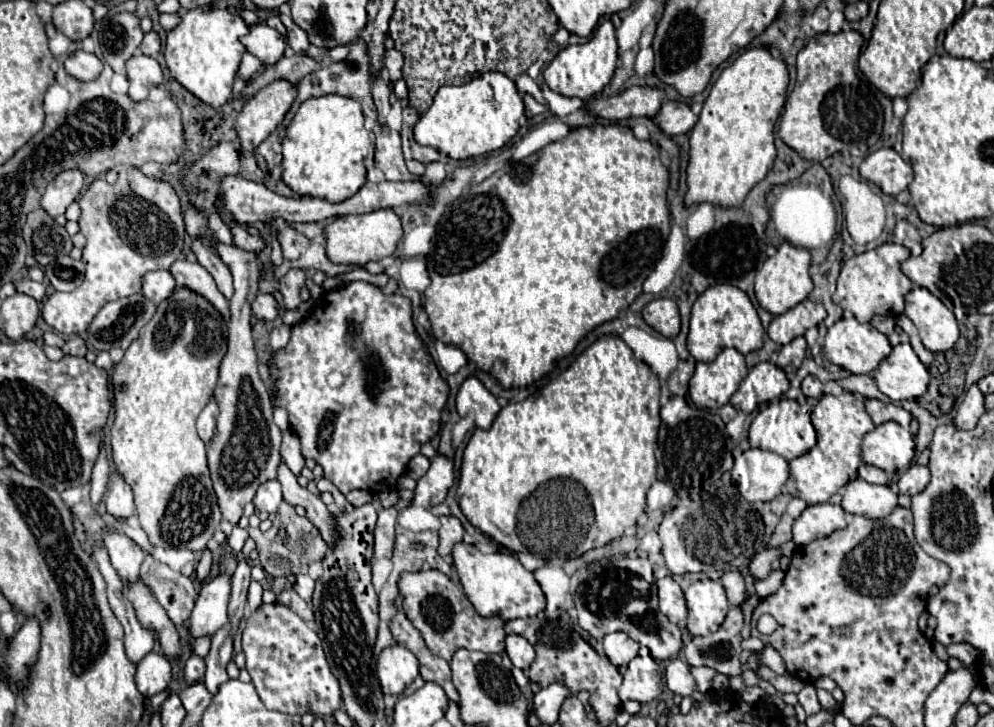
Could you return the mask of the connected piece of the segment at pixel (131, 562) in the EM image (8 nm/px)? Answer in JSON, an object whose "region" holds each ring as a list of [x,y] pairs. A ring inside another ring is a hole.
{"region":[[[112,529],[102,533],[102,541],[104,541],[104,547],[108,549],[112,567],[118,571],[118,575],[126,583],[132,583],[134,579],[138,579],[140,563],[146,553],[130,537]]]}

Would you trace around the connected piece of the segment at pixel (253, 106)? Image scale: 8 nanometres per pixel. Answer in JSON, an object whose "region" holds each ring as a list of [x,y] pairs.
{"region":[[[278,79],[248,99],[236,119],[240,149],[254,151],[282,123],[286,111],[296,99],[296,93],[296,85],[286,79]]]}

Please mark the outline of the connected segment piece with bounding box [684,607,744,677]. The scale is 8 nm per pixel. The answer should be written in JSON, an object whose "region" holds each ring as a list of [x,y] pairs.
{"region":[[[730,607],[726,621],[722,627],[708,635],[708,637],[694,637],[686,647],[684,655],[690,665],[706,665],[716,669],[718,673],[724,673],[728,677],[742,671],[740,665],[740,641],[742,641],[742,625],[744,625],[744,613],[742,607]]]}

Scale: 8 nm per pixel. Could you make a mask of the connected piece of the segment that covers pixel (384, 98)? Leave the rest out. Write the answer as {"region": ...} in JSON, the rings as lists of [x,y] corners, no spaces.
{"region":[[[376,77],[374,83],[372,83],[372,97],[374,97],[374,105],[378,109],[378,121],[380,121],[380,125],[386,125],[386,115],[390,113],[388,95],[390,95],[388,81],[384,77]]]}

